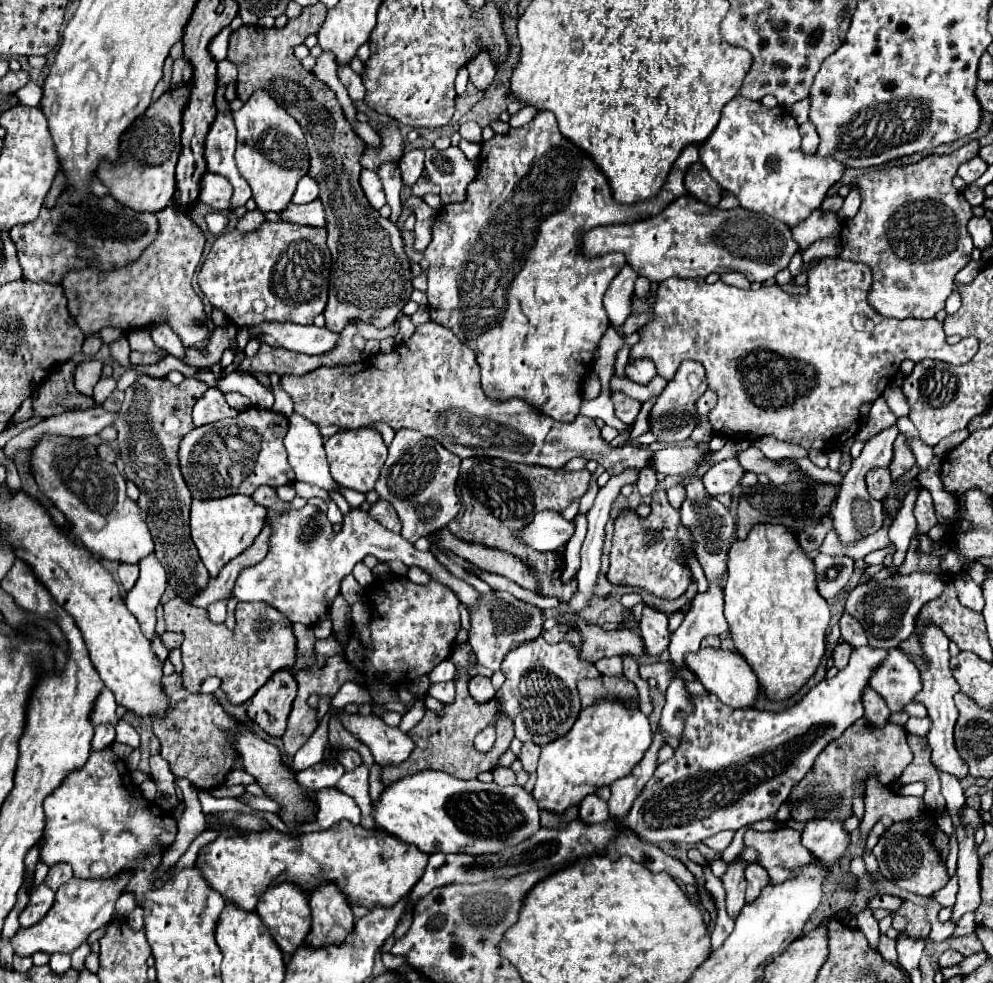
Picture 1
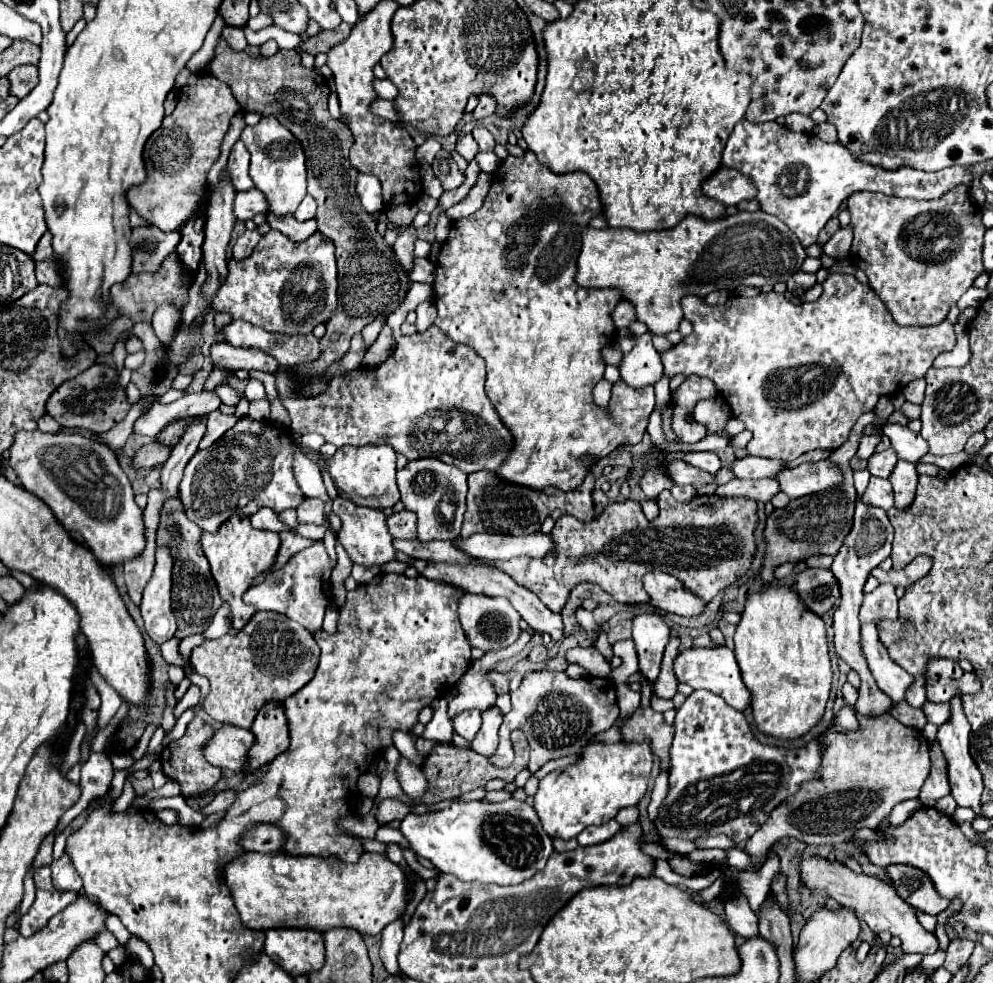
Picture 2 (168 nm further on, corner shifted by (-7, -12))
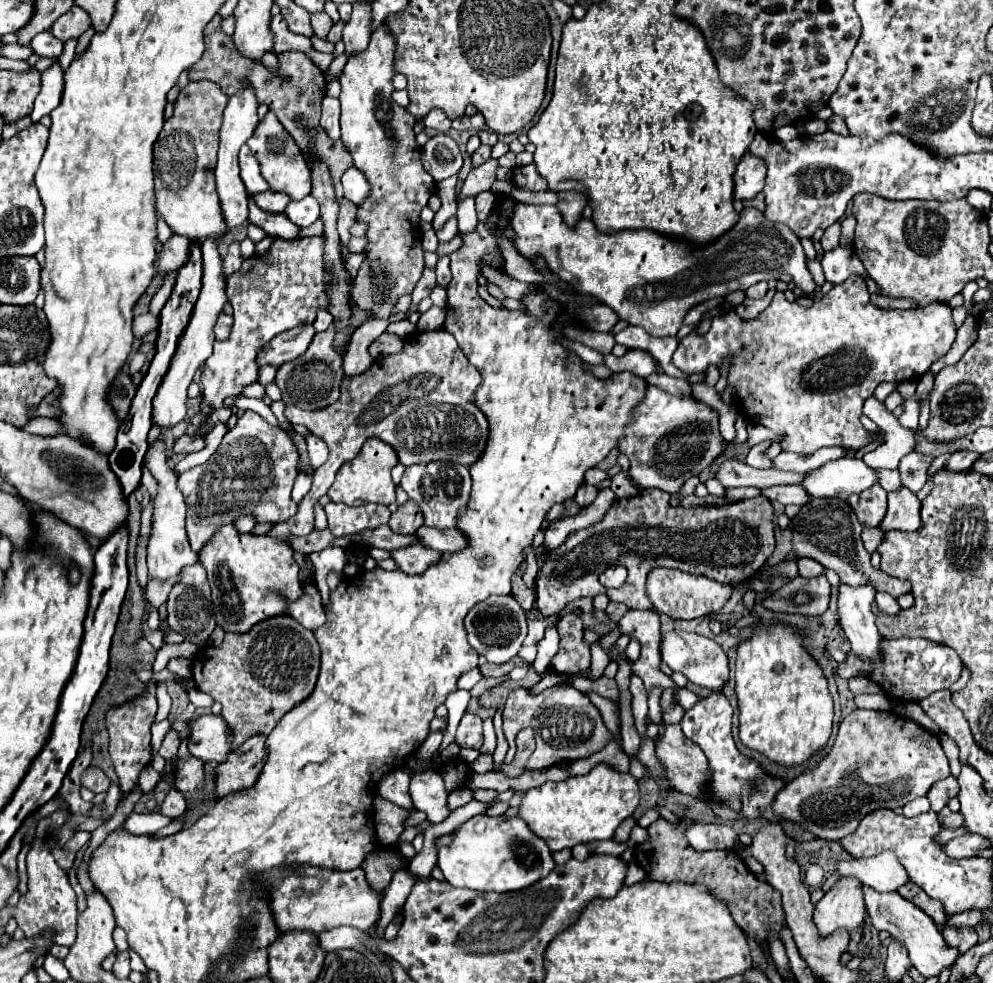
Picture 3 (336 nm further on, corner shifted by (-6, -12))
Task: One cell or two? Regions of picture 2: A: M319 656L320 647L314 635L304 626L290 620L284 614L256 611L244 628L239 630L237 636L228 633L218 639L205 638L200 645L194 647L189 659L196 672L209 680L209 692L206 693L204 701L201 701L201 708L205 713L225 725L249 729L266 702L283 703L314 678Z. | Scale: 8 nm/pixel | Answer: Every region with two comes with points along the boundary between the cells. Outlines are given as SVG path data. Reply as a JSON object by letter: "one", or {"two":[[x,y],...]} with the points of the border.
{"A":"one"}

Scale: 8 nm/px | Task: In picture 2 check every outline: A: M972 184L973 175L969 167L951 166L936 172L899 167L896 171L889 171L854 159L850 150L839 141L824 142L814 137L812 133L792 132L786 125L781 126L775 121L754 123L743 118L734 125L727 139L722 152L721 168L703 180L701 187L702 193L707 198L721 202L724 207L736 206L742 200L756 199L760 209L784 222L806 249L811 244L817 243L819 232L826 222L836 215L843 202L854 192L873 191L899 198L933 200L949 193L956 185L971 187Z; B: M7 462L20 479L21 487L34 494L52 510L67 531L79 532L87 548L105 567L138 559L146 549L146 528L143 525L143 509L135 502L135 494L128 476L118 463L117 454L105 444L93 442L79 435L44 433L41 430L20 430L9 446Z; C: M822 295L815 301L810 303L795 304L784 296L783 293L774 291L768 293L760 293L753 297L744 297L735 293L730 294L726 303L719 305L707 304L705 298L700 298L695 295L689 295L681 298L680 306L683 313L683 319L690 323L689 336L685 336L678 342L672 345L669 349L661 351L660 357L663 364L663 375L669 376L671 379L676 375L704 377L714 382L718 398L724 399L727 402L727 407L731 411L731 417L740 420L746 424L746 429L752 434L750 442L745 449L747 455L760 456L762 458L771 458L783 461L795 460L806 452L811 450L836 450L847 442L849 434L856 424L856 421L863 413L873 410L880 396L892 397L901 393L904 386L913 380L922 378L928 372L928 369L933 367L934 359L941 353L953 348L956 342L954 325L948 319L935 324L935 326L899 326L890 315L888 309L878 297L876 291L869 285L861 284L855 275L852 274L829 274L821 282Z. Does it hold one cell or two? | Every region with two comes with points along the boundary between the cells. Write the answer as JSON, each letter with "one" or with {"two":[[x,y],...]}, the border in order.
{"A":{"two":[[721,167],[730,167],[743,174],[755,187],[755,198]]},"B":"one","C":"one"}

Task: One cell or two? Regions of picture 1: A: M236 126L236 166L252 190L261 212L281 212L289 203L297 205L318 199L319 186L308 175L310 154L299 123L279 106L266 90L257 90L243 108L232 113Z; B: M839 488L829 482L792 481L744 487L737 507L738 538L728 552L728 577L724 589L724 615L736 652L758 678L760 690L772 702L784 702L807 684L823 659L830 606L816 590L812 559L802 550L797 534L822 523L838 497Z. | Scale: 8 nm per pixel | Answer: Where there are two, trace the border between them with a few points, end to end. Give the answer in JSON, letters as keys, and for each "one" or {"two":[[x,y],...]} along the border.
{"A":{"two":[[307,175],[305,174],[296,183],[290,198],[291,202]]},"B":{"two":[[796,535],[780,524],[757,524],[744,539],[739,539]]}}

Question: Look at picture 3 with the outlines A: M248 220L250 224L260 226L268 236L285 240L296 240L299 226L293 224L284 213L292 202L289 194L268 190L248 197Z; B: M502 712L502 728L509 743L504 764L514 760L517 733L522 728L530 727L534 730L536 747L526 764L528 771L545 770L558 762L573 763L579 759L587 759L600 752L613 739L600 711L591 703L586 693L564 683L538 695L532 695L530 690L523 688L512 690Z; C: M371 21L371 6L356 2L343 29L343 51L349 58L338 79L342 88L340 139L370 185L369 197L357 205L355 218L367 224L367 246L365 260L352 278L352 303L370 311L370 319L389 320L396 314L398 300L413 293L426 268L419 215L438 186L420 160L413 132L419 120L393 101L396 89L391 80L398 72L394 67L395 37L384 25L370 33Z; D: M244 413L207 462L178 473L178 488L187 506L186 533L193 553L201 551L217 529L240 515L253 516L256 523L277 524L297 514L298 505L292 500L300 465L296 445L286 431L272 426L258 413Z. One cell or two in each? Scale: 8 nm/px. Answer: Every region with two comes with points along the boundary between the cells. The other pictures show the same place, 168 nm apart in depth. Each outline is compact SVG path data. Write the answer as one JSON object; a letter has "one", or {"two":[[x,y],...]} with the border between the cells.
{"A":{"two":[[250,196],[267,212],[283,213]]},"B":"one","C":{"two":[[372,33],[366,48],[349,57]]},"D":"one"}

